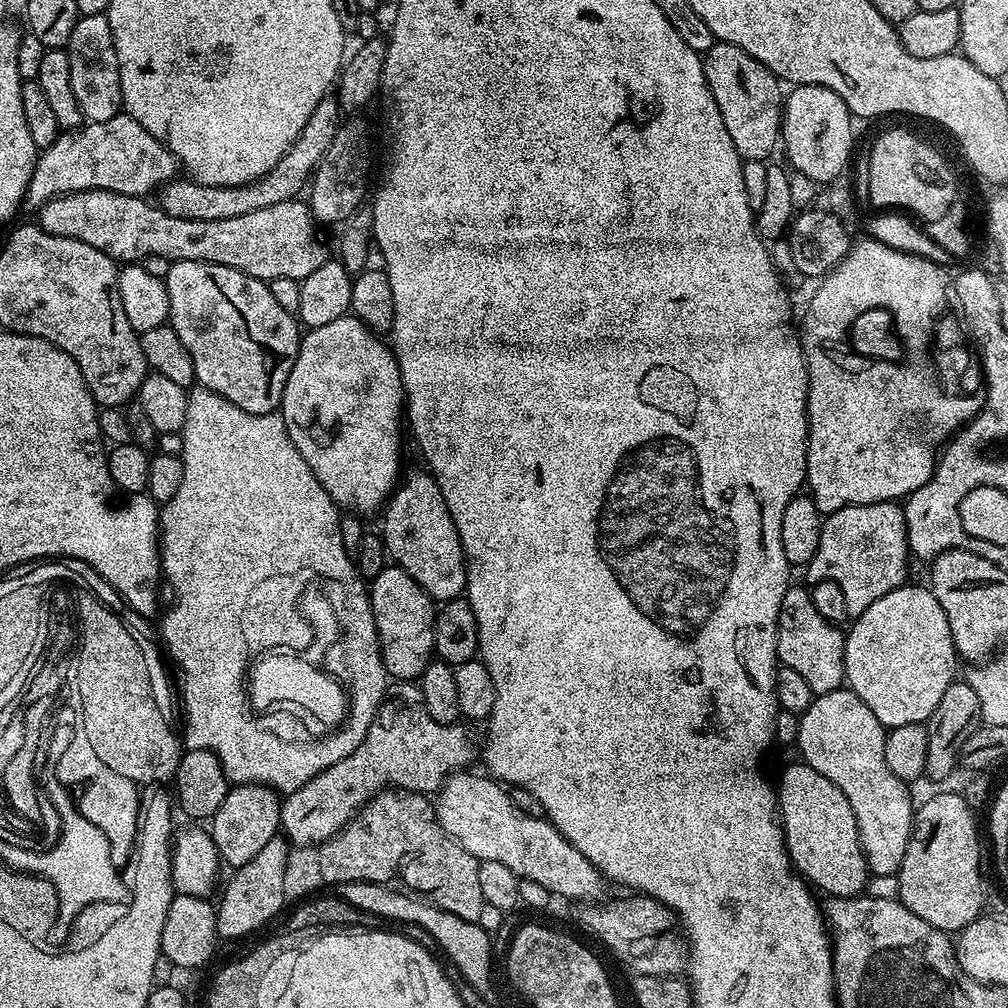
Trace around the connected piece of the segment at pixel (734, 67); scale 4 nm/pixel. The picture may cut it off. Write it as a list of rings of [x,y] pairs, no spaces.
[[[713,44],[709,52],[703,53],[704,73],[718,102],[722,122],[726,122],[726,134],[734,142],[741,160],[767,161],[772,151],[777,151],[780,139],[780,122],[782,119],[781,81],[758,58],[750,58],[746,50],[733,44]]]

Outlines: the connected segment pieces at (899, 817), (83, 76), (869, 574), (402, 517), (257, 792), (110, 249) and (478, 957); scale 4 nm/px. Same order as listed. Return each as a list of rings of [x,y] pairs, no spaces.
[[[844,686],[816,696],[799,718],[795,747],[800,748],[804,755],[801,756],[803,763],[830,778],[830,782],[834,782],[834,786],[846,794],[850,810],[854,810],[854,818],[858,822],[858,834],[869,873],[873,877],[895,877],[902,866],[902,858],[906,858],[914,803],[906,781],[898,778],[898,774],[886,766],[884,725],[874,718],[870,706],[866,706],[858,694]]]
[[[107,15],[81,16],[70,34],[66,51],[70,58],[70,86],[74,89],[74,98],[78,98],[78,110],[82,110],[85,121],[89,124],[110,122],[110,118],[121,115],[124,103],[120,67]]]
[[[887,500],[877,504],[851,504],[837,512],[829,512],[823,517],[820,525],[820,541],[814,558],[806,565],[809,581],[817,584],[823,580],[833,580],[842,586],[842,594],[846,594],[846,610],[849,617],[862,615],[882,594],[890,594],[890,590],[900,588],[908,579],[908,534],[903,507],[899,503]]]
[[[421,470],[407,476],[408,473],[392,489],[382,509],[384,551],[391,563],[406,570],[433,601],[457,599],[465,591],[468,566],[454,518],[450,518],[450,510],[446,510],[446,498],[442,498],[442,490],[438,490],[438,482],[431,472]]]
[[[238,784],[229,787],[222,806],[212,816],[210,831],[212,841],[218,850],[221,861],[235,870],[249,862],[262,846],[274,838],[280,831],[281,797],[276,789],[265,784]]]
[[[86,190],[85,192],[67,192],[64,196],[55,196],[47,200],[39,209],[38,223],[50,234],[62,238],[74,238],[102,250],[111,260],[117,262],[143,262],[148,255],[162,255],[173,260],[205,260],[218,266],[230,266],[255,280],[270,281],[274,278],[294,278],[302,281],[318,266],[330,259],[330,252],[320,241],[316,233],[318,222],[312,216],[312,209],[303,199],[278,202],[266,210],[254,210],[250,214],[238,214],[238,218],[218,218],[218,222],[194,222],[194,218],[173,218],[166,210],[156,207],[142,196],[114,194],[106,190]]]
[[[346,882],[339,885],[338,894],[343,900],[350,902],[350,906],[358,906],[358,910],[370,914],[373,918],[380,919],[381,916],[389,922],[406,922],[422,926],[422,930],[426,930],[426,934],[430,934],[430,938],[438,942],[443,959],[454,962],[454,966],[462,970],[462,978],[466,978],[470,986],[474,986],[482,993],[492,987],[492,981],[486,978],[486,968],[494,966],[493,937],[486,930],[482,930],[482,926],[476,921],[458,918],[458,914],[450,914],[423,898],[417,898],[407,891],[397,890],[387,884]]]

